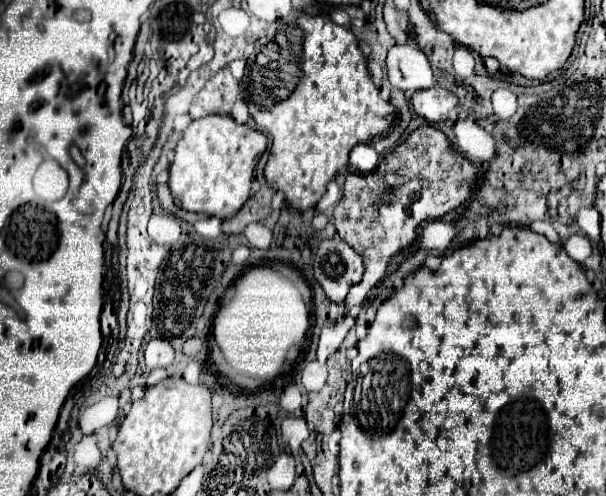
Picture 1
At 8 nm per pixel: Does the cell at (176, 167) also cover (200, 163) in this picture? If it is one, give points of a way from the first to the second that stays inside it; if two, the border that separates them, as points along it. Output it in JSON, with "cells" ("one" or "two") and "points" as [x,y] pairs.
{"cells":"one","points":[[188,161]]}

